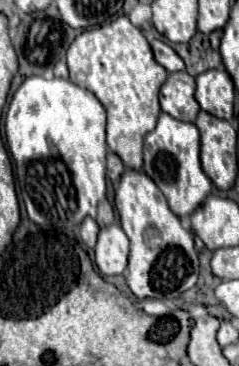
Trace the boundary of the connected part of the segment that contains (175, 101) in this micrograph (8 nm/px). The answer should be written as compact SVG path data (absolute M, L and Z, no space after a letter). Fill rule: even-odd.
M173 72L167 76L159 92L161 110L177 120L195 122L201 108L193 98L193 94L195 94L195 78L189 76L187 72Z

